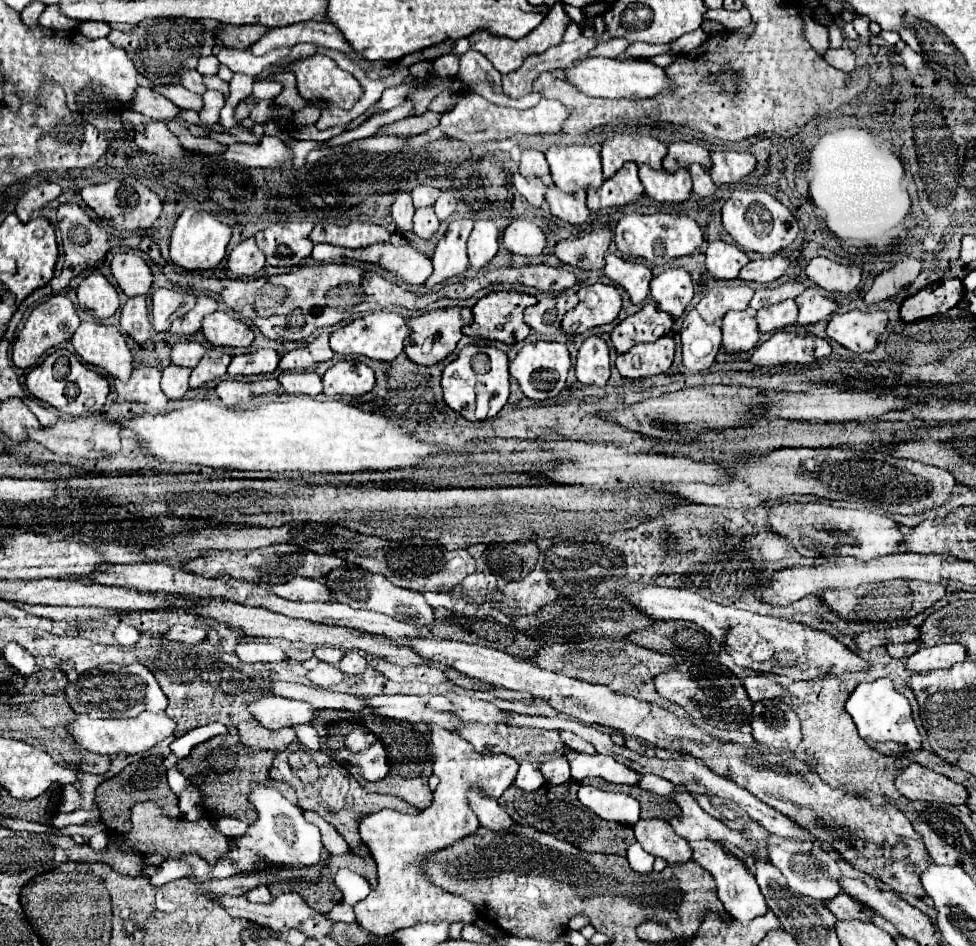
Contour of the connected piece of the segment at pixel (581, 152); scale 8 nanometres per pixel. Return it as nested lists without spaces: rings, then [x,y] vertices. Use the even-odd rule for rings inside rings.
[[[552,146],[546,152],[546,160],[554,184],[566,194],[590,186],[600,188],[604,182],[600,150],[596,146]]]

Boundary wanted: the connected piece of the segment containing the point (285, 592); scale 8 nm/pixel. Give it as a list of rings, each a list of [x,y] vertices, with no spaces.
[[[294,578],[286,584],[272,586],[272,590],[292,602],[332,602],[332,592],[326,584],[310,578]]]

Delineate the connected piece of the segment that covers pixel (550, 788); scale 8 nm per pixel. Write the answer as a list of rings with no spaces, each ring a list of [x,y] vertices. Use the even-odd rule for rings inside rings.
[[[566,782],[566,784],[560,784],[560,786],[544,784],[542,788],[538,788],[538,792],[518,792],[514,786],[510,786],[498,798],[498,804],[520,826],[532,826],[536,830],[548,832],[556,838],[562,838],[562,840],[574,844],[576,848],[580,848],[584,852],[626,856],[628,846],[636,842],[632,828],[626,828],[626,826],[620,826],[620,824],[606,822],[606,820],[598,818],[594,812],[590,812],[586,806],[580,804],[576,792],[578,792],[576,782]]]

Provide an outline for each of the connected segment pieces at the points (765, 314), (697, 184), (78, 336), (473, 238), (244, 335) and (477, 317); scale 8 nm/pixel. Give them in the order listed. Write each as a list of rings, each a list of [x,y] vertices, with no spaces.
[[[786,300],[780,304],[772,304],[772,306],[764,306],[756,312],[756,322],[758,322],[758,330],[762,334],[768,332],[778,332],[786,326],[794,326],[798,318],[798,306],[794,300]]]
[[[692,164],[690,166],[690,174],[692,174],[692,182],[694,182],[694,192],[700,198],[708,198],[716,192],[716,184],[712,182],[712,178],[706,174],[704,168],[700,168],[700,164]]]
[[[94,320],[82,322],[72,336],[74,352],[92,366],[104,370],[110,378],[126,382],[132,372],[132,354],[126,338],[116,326],[106,326]]]
[[[478,220],[474,230],[468,238],[468,258],[470,268],[482,270],[486,268],[498,252],[498,236],[500,230],[496,228],[494,220]]]
[[[214,312],[206,316],[206,320],[202,322],[202,332],[212,346],[244,348],[250,346],[254,340],[250,326],[246,326],[242,320],[232,318],[226,312]]]
[[[522,292],[488,294],[474,306],[474,324],[464,328],[464,334],[498,340],[504,344],[526,340],[530,334],[530,326],[522,320],[522,314],[528,306],[534,304],[536,298]]]

